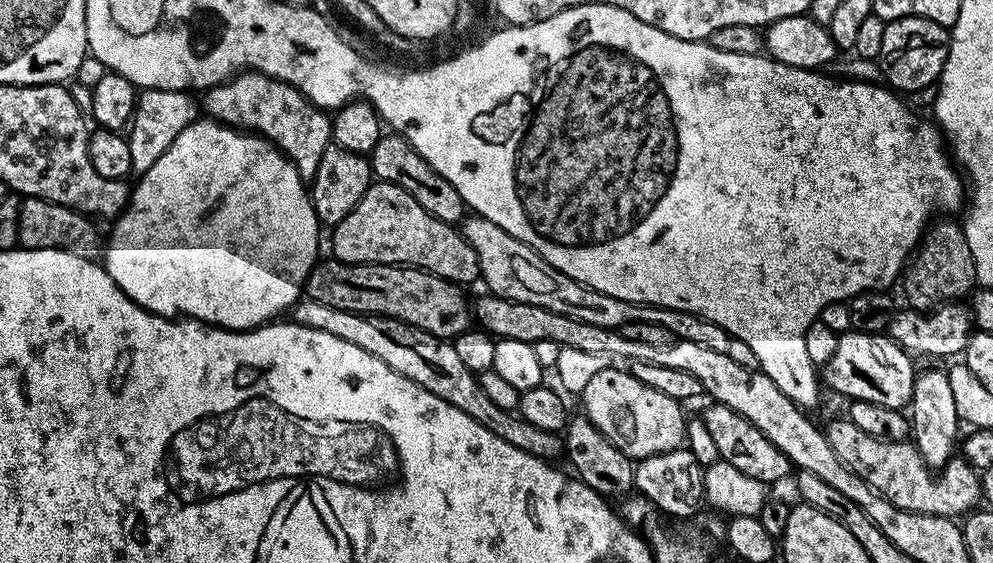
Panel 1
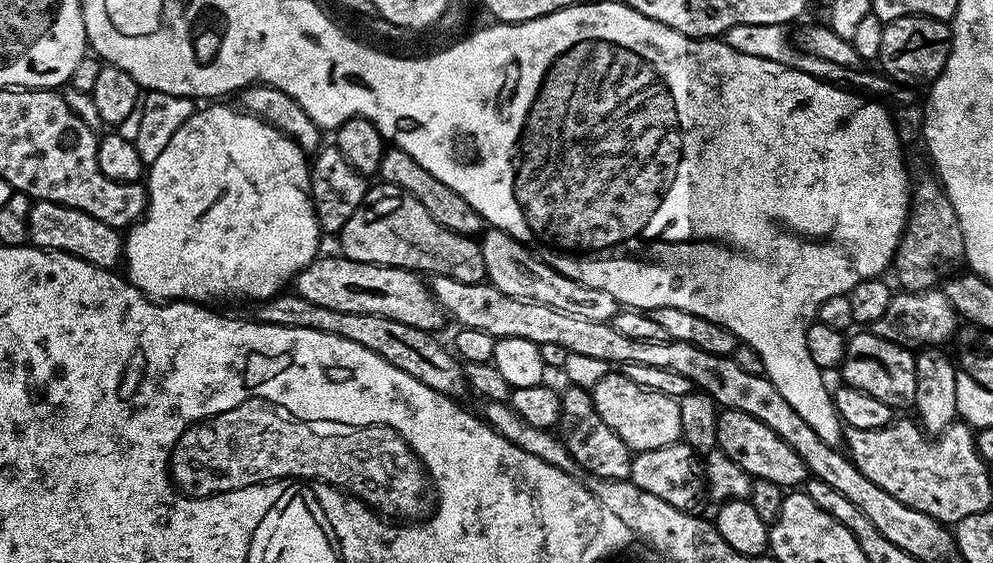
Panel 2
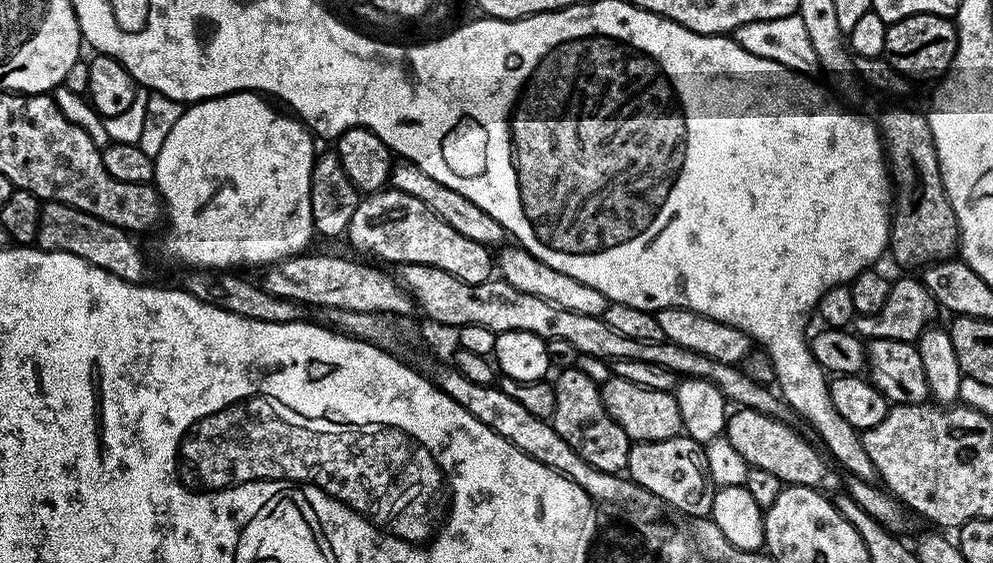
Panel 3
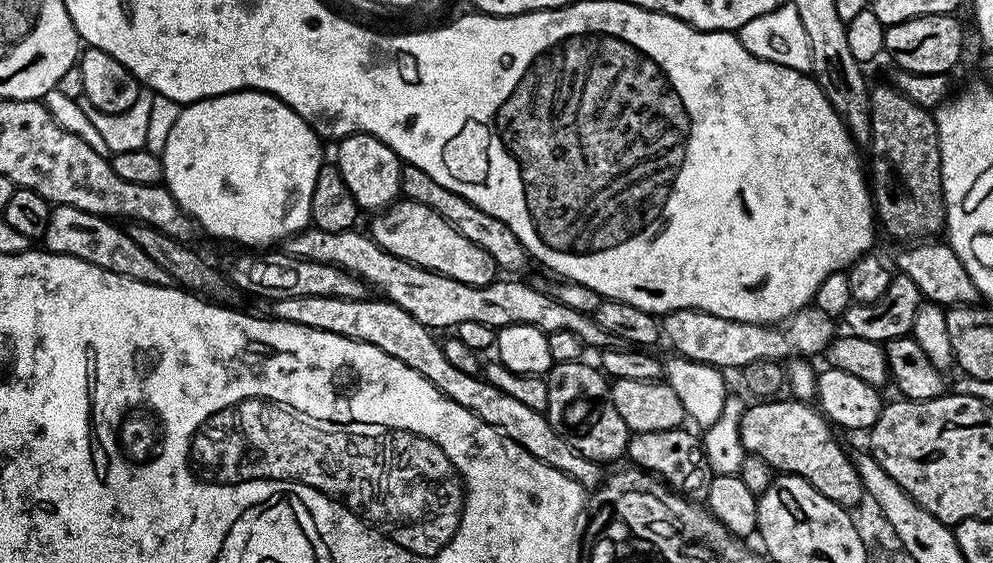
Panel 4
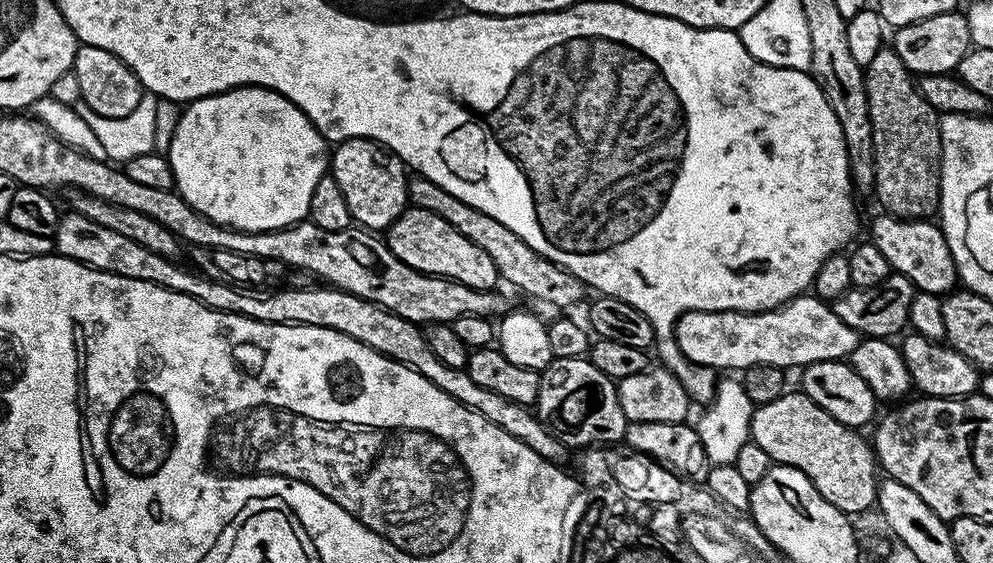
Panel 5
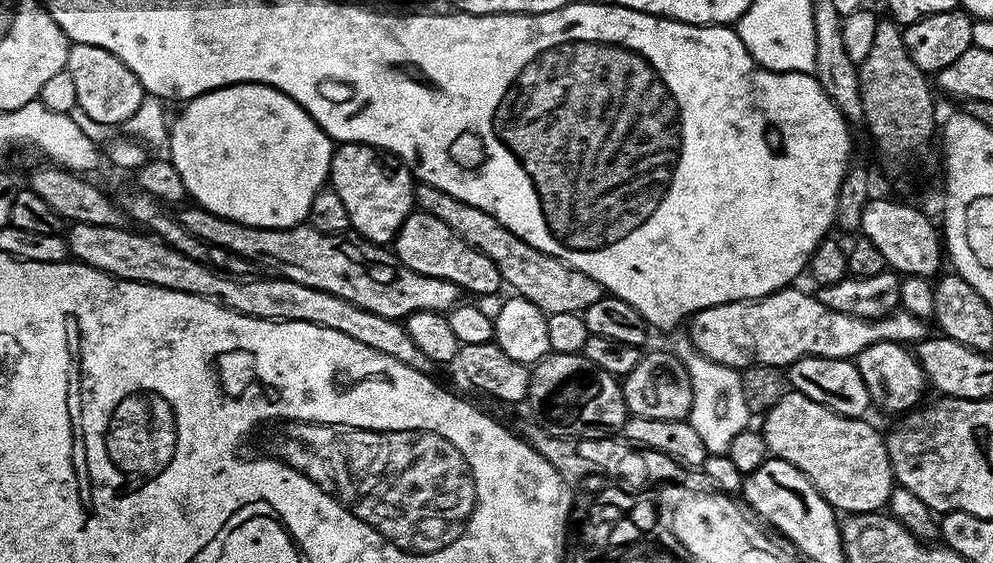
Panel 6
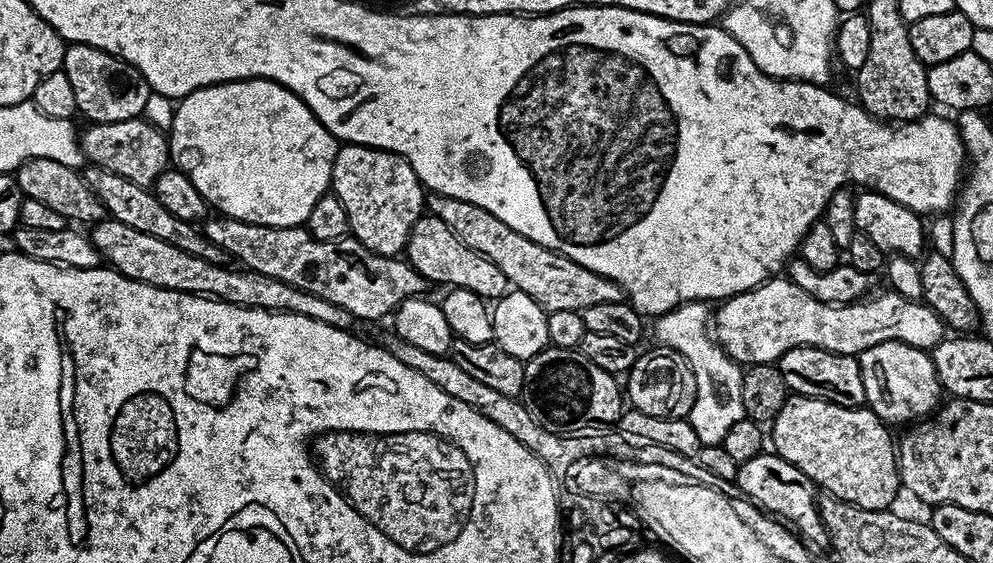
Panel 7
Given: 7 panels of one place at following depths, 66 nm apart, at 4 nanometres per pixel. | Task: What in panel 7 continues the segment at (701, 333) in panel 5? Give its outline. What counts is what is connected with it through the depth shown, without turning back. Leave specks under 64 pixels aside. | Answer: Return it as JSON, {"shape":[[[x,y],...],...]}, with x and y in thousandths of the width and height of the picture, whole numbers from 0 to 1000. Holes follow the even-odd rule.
{"shape":[[[778,494],[763,510],[757,512],[753,519],[748,519],[742,526],[734,526],[732,533],[724,542],[725,547],[719,554],[719,602],[725,613],[725,620],[730,625],[735,638],[740,639],[746,650],[754,650],[758,647],[778,647],[780,648],[788,636],[788,629],[792,629],[801,618],[827,618],[833,625],[843,625],[849,632],[865,634],[867,625],[876,622],[876,615],[884,615],[888,607],[908,607],[915,611],[921,618],[930,618],[938,622],[945,615],[945,607],[949,607],[953,600],[953,579],[949,572],[949,565],[945,565],[945,558],[937,542],[925,533],[913,533],[899,515],[892,517],[891,526],[879,524],[877,529],[863,533],[860,540],[833,540],[832,536],[824,536],[824,529],[820,529],[816,522],[812,522],[812,515],[808,515],[808,508],[804,508],[800,499],[793,494]]]}

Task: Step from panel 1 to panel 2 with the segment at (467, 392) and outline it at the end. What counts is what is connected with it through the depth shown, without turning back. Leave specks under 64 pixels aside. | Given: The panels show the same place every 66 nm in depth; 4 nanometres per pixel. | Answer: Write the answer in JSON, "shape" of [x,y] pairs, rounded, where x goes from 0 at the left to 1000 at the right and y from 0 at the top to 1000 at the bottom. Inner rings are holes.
{"shape":[[[287,515],[270,533],[261,535],[257,547],[256,561],[261,574],[336,593],[340,600],[361,607],[361,615],[369,615],[369,622],[381,629],[386,639],[393,643],[393,650],[409,657],[413,671],[421,671],[421,679],[433,686],[433,693],[456,707],[463,707],[463,702],[469,696],[464,641],[456,627],[455,634],[439,606],[440,599],[436,591],[409,579],[409,572],[397,572],[381,558],[352,558],[344,551],[328,551],[328,544],[319,544],[317,536],[299,526],[294,515]]]}

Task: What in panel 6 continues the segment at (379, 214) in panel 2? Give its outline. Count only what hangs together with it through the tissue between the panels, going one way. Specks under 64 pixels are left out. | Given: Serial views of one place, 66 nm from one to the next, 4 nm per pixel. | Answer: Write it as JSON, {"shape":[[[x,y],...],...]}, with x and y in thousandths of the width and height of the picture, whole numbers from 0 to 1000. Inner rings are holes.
{"shape":[[[417,373],[405,394],[399,410],[397,428],[399,456],[413,480],[421,480],[421,487],[429,487],[433,494],[449,494],[457,501],[468,520],[476,519],[479,526],[495,526],[506,512],[504,481],[489,451],[485,451],[477,437],[473,437],[449,394],[437,387],[437,380],[429,380]]]}

